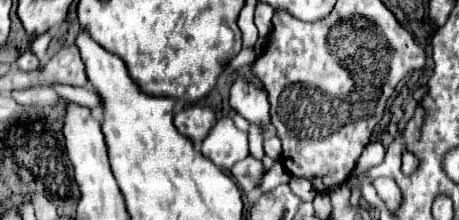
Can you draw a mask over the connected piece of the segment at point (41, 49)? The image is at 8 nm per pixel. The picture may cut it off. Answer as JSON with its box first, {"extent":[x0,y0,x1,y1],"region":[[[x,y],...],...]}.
{"extent":[30,32,51,69],"region":[[[50,32],[44,33],[39,37],[37,37],[34,40],[34,43],[32,43],[32,47],[30,47],[30,49],[32,49],[32,51],[34,51],[36,55],[38,55],[38,57],[40,57],[39,69],[43,69],[44,63],[47,63],[49,61],[47,49],[50,40],[51,40],[51,33]]]}

